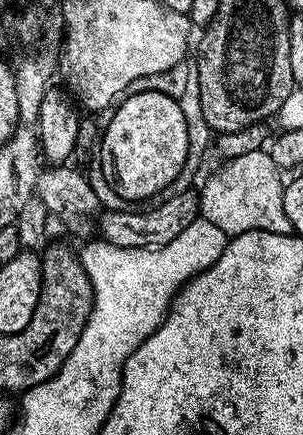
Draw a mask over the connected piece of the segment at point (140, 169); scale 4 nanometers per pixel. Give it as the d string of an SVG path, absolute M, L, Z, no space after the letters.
M145 91L143 94L123 97L114 106L113 121L101 133L101 151L103 149L103 165L109 176L115 180L115 189L127 203L139 203L146 197L158 198L177 179L183 169L185 157L189 151L189 131L185 127L183 106L178 100L157 91Z

